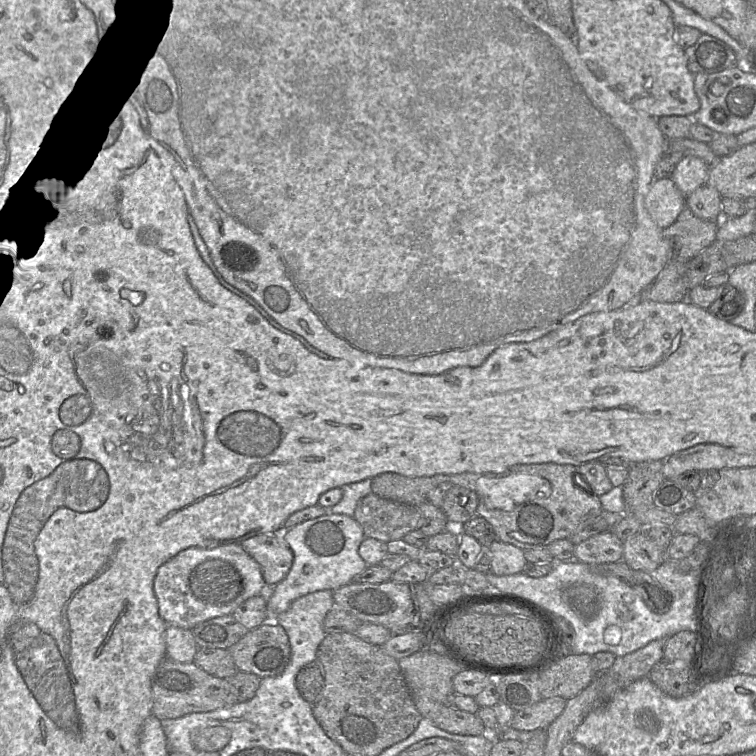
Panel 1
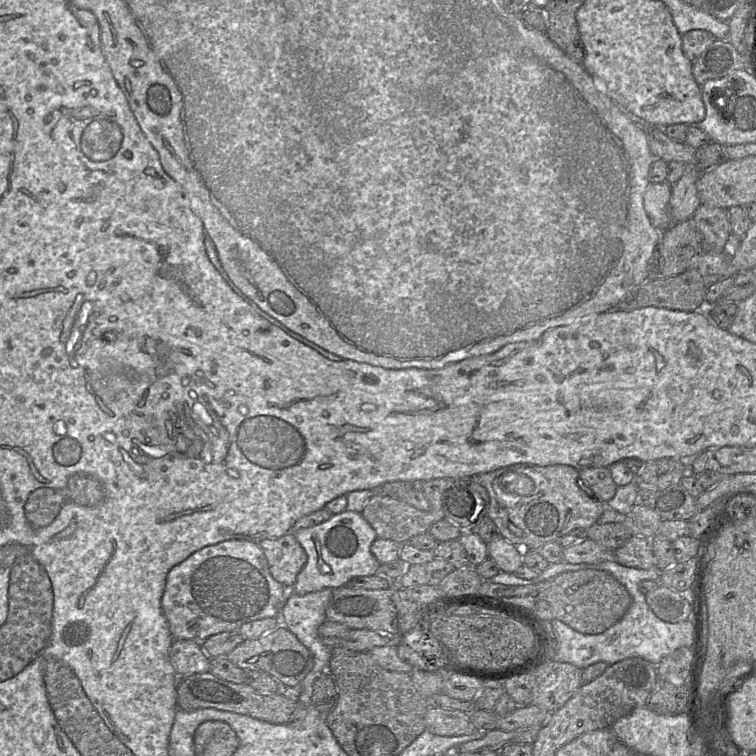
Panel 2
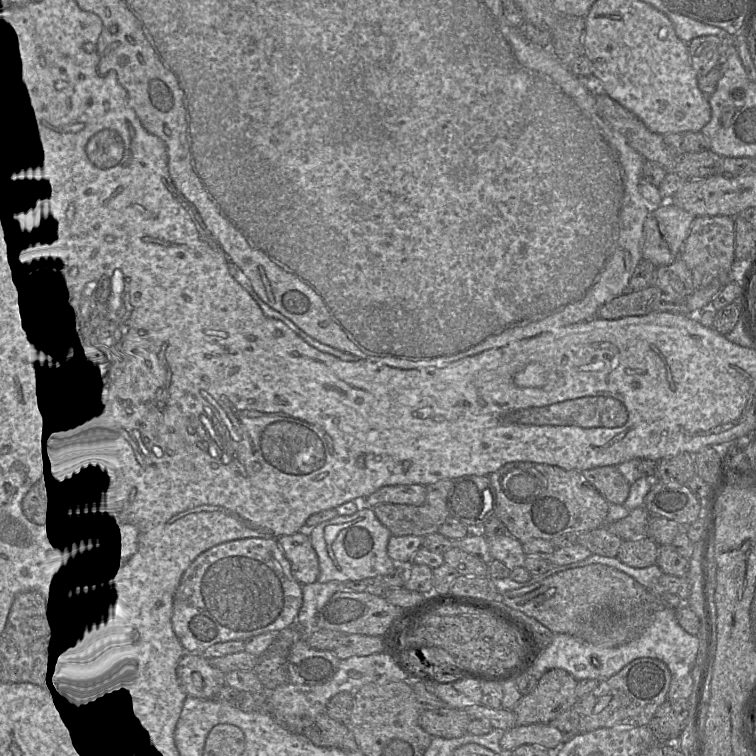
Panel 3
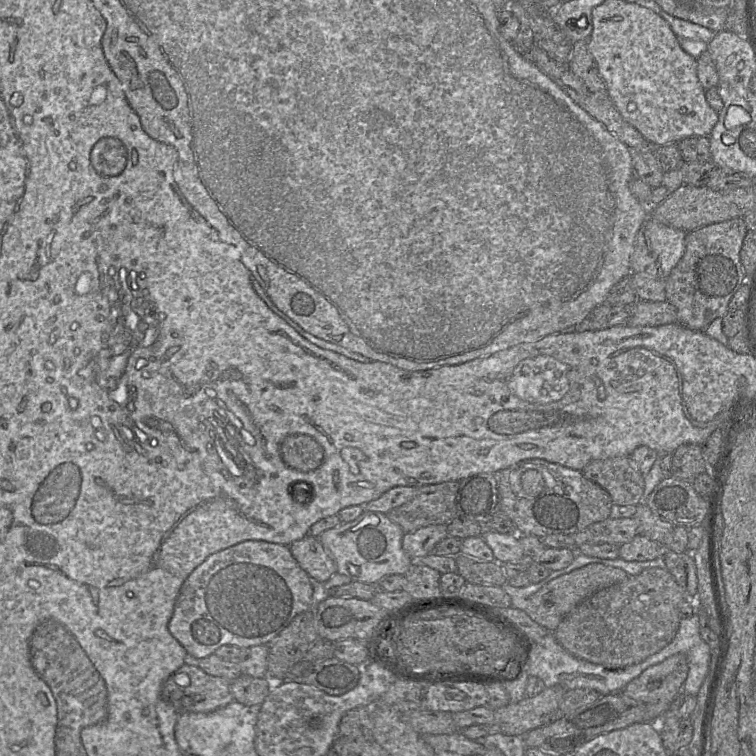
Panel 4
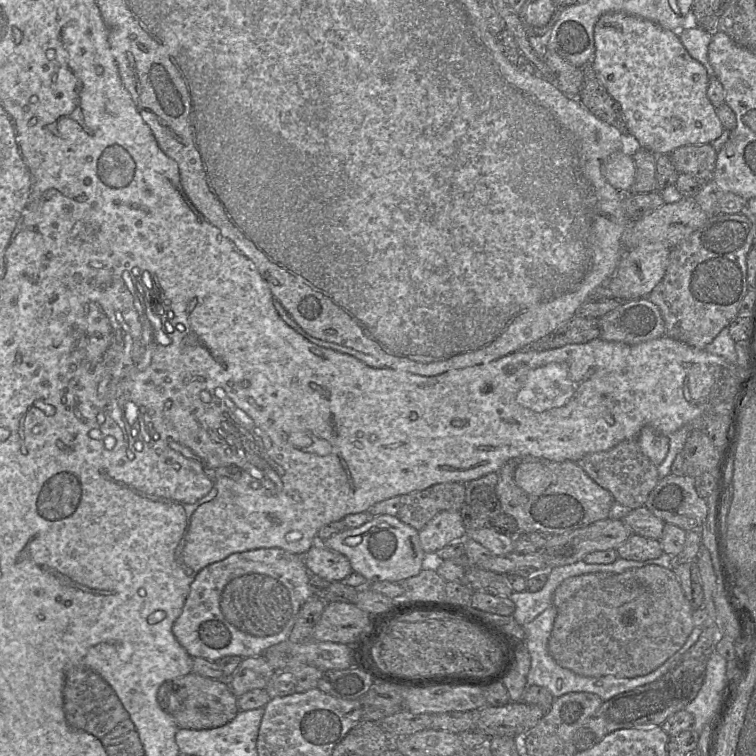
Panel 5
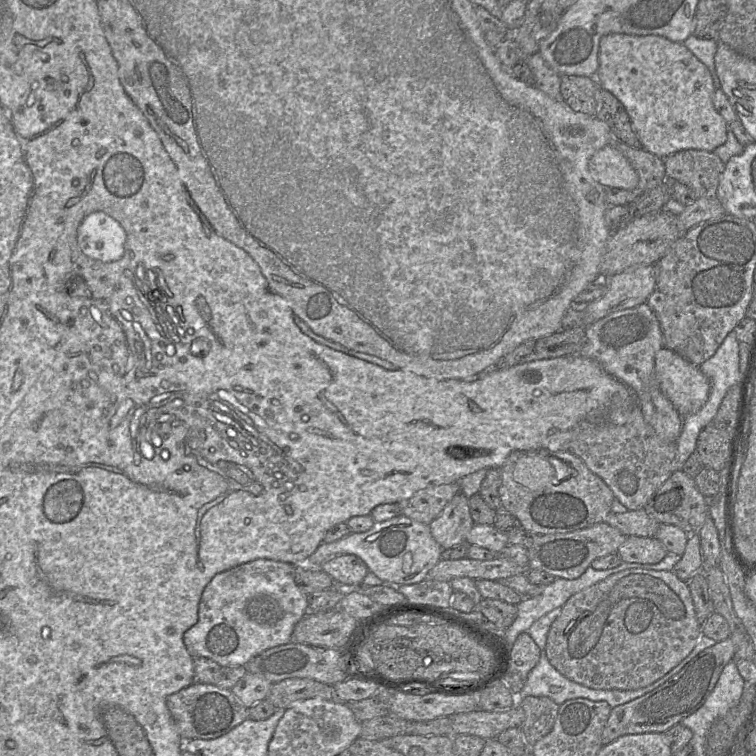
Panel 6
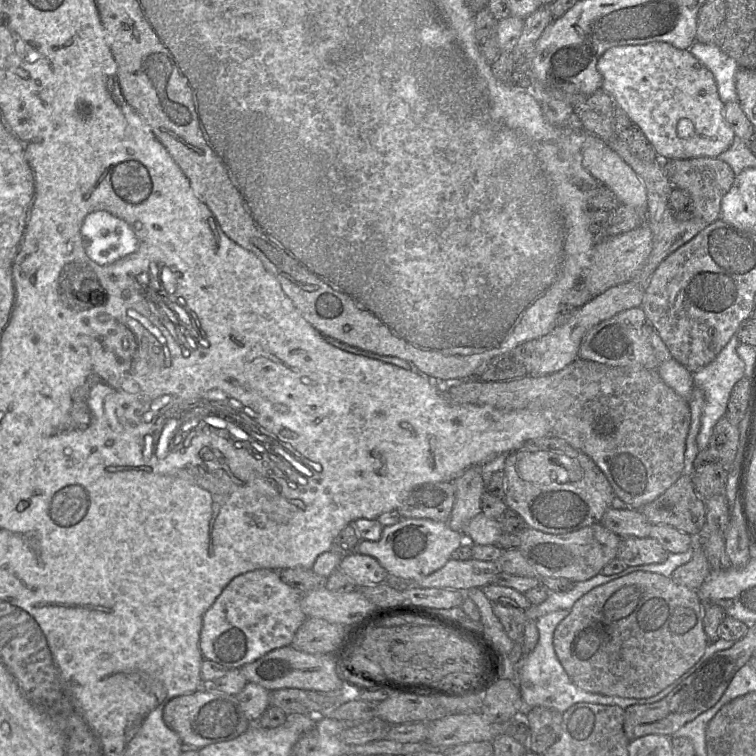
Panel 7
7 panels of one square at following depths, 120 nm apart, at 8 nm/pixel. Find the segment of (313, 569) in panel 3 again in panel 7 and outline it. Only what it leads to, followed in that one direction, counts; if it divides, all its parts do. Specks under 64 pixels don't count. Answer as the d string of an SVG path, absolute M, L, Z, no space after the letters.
M359 553L343 557L338 570L350 576L357 588L363 585L383 583L388 575L388 572L375 558Z

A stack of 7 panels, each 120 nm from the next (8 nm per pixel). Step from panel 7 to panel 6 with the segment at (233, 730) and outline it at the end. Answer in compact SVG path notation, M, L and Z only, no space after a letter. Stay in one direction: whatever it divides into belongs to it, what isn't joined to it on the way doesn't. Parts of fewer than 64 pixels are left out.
M196 681L169 695L166 698L166 706L183 739L218 738L249 718L248 708L240 702L230 689Z

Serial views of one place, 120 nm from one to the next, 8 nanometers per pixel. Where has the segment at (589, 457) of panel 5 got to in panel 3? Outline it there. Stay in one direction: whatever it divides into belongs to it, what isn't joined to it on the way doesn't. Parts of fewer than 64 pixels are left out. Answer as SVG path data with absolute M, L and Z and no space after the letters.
M617 466L597 467L581 473L610 504L624 504L631 484L620 473Z

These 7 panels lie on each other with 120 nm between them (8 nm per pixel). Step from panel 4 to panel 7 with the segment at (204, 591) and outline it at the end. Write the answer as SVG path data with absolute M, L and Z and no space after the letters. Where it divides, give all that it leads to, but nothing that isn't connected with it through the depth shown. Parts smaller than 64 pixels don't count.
M257 569L246 572L244 574L236 576L231 582L225 587L221 594L217 597L215 602L210 606L210 608L205 612L202 619L202 628L200 632L200 649L204 659L209 659L223 665L226 669L241 668L242 666L254 662L271 650L288 646L292 643L294 636L299 629L299 627L308 618L301 608L301 596L302 594L298 592L293 587L284 583L278 571L270 569Z

